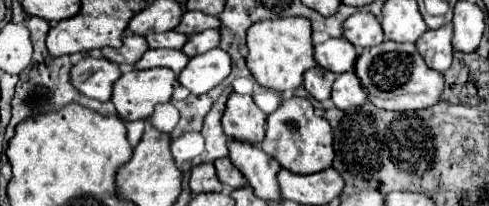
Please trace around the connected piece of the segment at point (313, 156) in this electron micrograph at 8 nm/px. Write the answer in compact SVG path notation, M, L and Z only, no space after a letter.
M292 97L288 101L282 101L282 105L268 115L266 137L260 143L260 147L268 155L272 155L284 169L298 175L308 175L332 167L332 141L332 127L324 117L314 115L314 107L310 105L310 101L302 97Z

